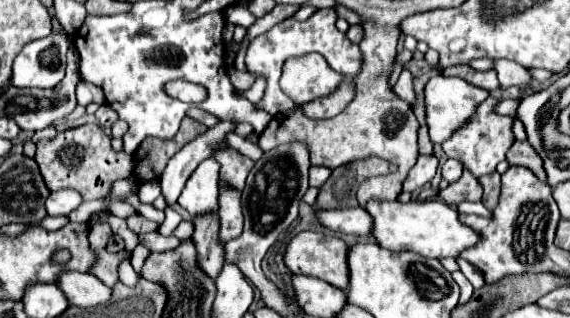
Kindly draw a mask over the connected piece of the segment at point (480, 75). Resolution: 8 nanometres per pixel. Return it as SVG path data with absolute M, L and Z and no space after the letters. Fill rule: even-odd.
M455 65L455 67L447 67L443 71L445 77L459 77L475 87L480 87L487 90L490 96L501 99L514 99L521 96L523 88L512 88L507 90L499 89L499 82L495 70L489 70L486 72L475 71L467 65Z

